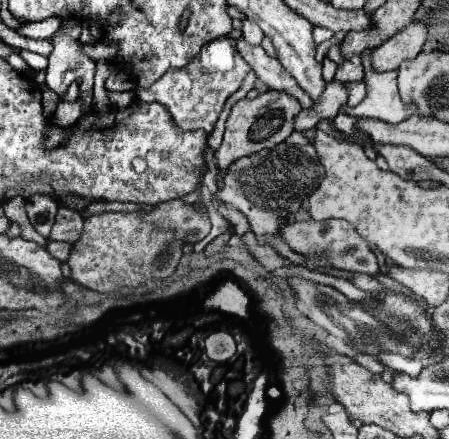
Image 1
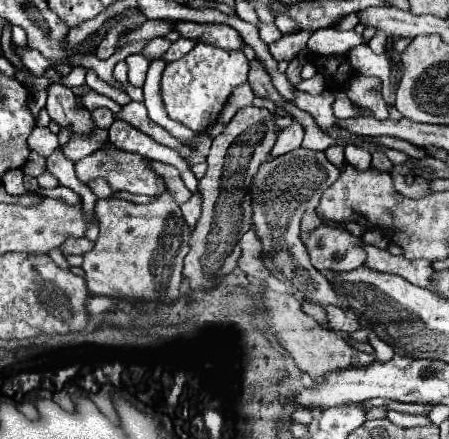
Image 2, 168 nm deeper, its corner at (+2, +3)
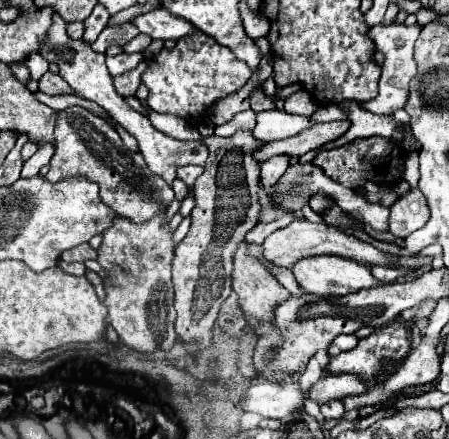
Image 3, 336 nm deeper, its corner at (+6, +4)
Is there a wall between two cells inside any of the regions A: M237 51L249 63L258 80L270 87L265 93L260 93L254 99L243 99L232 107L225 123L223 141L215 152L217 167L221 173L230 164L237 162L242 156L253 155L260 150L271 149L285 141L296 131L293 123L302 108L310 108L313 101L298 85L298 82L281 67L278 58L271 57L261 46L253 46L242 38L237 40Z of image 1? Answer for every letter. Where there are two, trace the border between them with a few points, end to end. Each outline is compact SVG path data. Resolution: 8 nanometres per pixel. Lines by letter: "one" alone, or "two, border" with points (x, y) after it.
A: two, border (270, 89), (283, 90), (289, 93), (302, 107)

